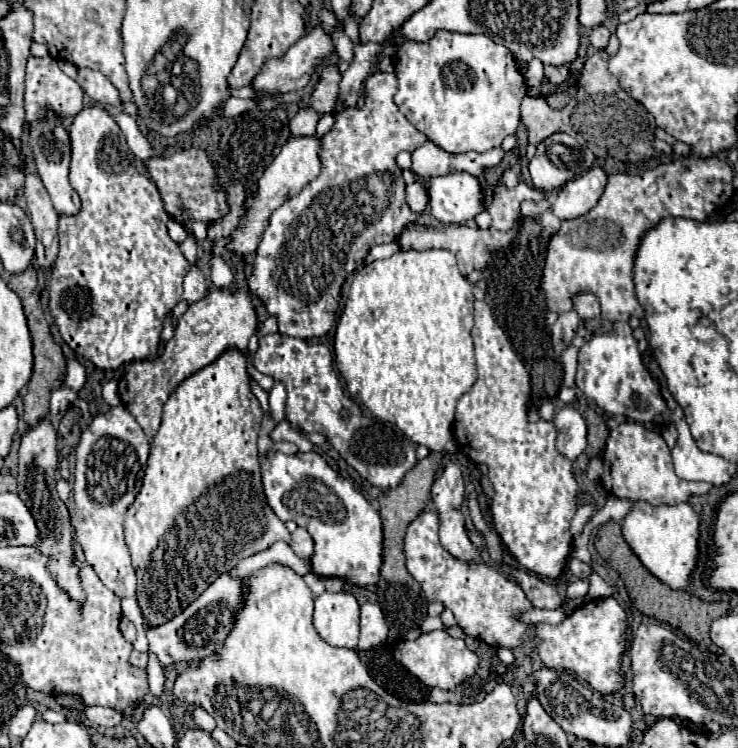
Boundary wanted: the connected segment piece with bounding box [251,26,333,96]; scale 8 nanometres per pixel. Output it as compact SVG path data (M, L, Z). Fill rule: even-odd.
M315 26L311 30L311 34L307 34L305 38L301 38L299 42L295 42L281 58L271 58L267 60L259 74L253 78L251 86L253 90L261 92L263 96L281 96L285 92L295 92L295 90L301 90L303 86L307 86L311 74L315 72L315 68L321 66L321 62L333 52L333 42L329 38L329 34L321 28L321 26Z

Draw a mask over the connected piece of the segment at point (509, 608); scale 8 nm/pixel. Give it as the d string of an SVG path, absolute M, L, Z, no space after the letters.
M423 511L409 524L403 550L405 550L405 566L409 574L421 584L421 590L427 602L441 602L445 608L449 608L455 614L457 624L463 628L467 636L483 640L485 644L495 646L495 648L517 648L529 640L531 626L525 624L519 616L523 612L533 610L533 604L529 602L521 586L517 582L509 582L509 578L501 572L501 568L491 562L485 562L483 556L475 562L467 562L467 560L459 560L451 556L439 542L439 518L436 511Z

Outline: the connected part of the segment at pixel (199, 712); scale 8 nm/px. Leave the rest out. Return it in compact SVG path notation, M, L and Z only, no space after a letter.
M195 706L191 714L193 714L193 720L195 720L195 724L197 724L201 730L213 732L213 728L215 728L215 720L213 720L213 716L211 716L209 712L205 712L201 706Z

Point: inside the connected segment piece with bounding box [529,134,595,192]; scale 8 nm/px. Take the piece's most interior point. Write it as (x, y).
(545, 176)

